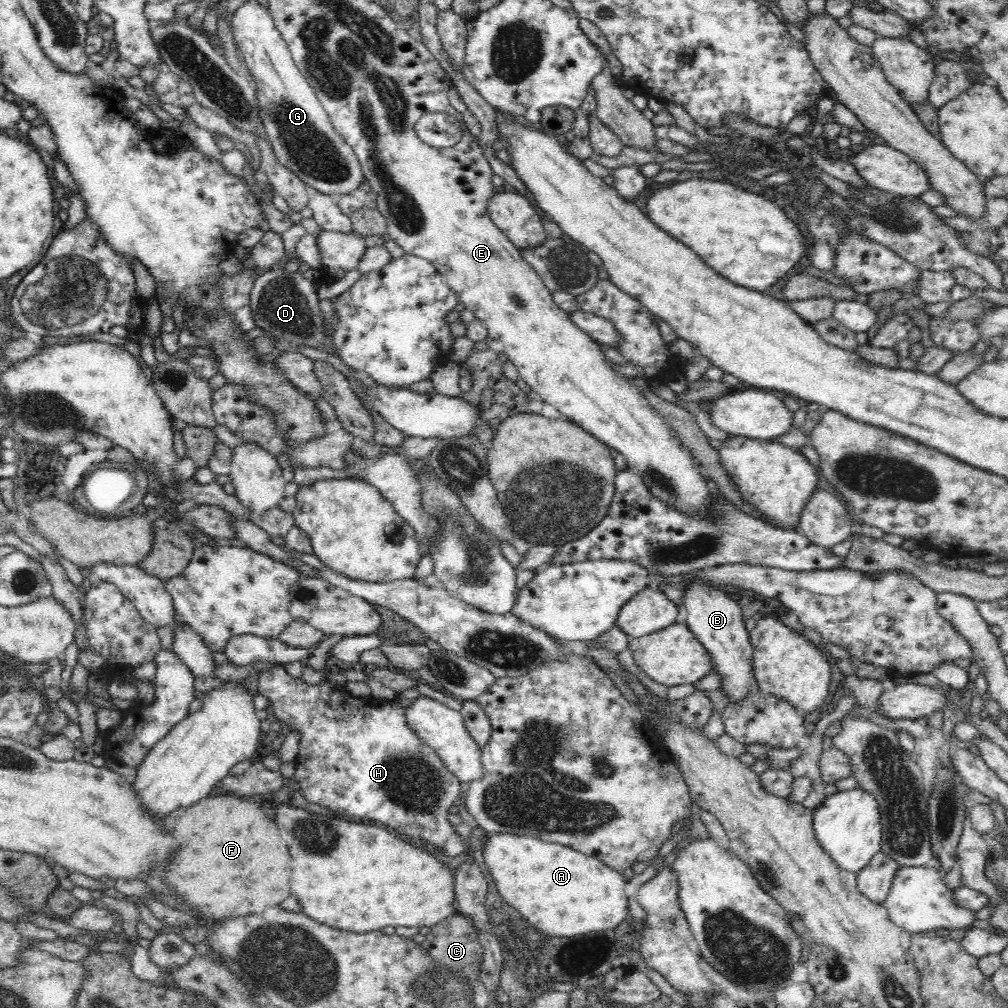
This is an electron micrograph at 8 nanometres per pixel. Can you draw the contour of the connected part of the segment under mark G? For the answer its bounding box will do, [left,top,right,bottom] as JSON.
[231,3,366,195]

